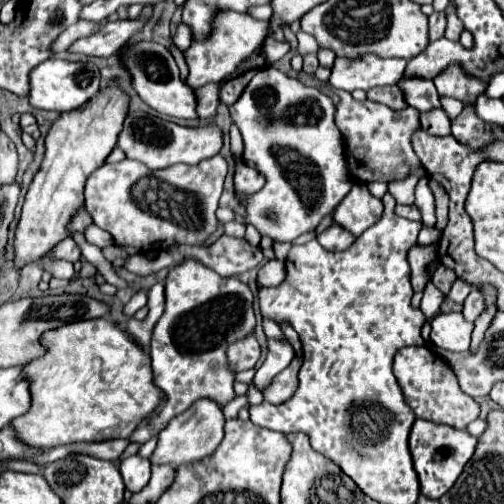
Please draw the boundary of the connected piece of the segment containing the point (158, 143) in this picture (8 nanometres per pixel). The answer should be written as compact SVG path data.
M131 111L131 113L127 113L127 119L125 119L117 145L125 151L125 155L129 159L141 161L149 169L163 169L163 167L171 167L177 163L197 165L203 159L217 155L223 145L223 135L217 125L191 129L191 127L175 125L175 123L155 117L155 115L149 115L145 111Z

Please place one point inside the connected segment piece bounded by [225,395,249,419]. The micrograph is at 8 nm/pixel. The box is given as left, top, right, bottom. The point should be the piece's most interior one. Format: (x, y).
(232, 408)

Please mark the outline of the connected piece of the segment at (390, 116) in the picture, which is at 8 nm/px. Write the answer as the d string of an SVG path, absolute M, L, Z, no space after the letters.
M335 91L339 95L339 105L335 113L335 125L345 139L345 159L347 171L355 183L371 181L399 181L407 179L417 167L421 167L419 157L411 147L411 135L419 125L419 111L407 107L403 111L391 111L389 107L375 101L355 101L347 91Z

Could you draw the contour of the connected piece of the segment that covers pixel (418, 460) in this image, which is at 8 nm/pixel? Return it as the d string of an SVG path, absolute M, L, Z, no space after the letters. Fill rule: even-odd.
M417 419L409 435L409 449L413 455L415 471L419 475L421 493L429 499L439 499L445 491L449 491L449 487L453 487L457 477L461 475L465 463L471 459L475 445L477 445L477 437L473 437L469 431Z

